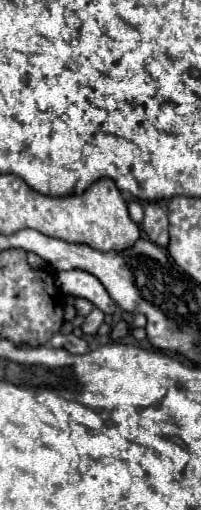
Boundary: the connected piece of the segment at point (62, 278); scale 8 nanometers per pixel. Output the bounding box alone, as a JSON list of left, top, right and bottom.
[56,269,116,313]

